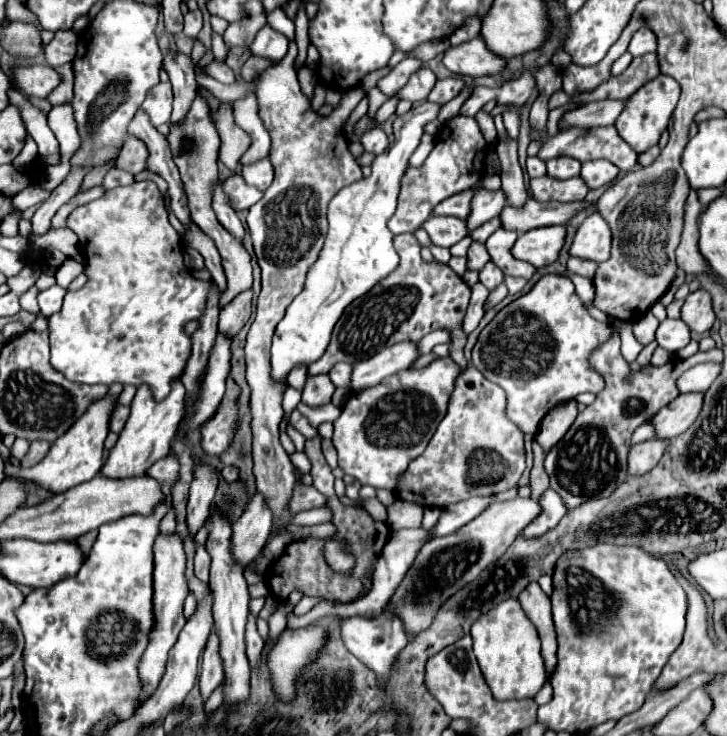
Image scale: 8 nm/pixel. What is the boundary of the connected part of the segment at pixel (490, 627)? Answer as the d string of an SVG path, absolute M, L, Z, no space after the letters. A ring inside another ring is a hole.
M507 599L481 615L471 627L471 637L483 679L497 701L535 697L535 693L545 685L547 673L541 657L539 635L517 599Z

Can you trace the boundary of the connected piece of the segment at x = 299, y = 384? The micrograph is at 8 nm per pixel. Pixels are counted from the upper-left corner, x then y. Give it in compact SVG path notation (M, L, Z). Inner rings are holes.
M295 365L295 367L291 369L287 381L289 381L289 385L293 385L293 387L297 387L297 389L303 389L307 377L309 377L309 373L307 373L307 365Z

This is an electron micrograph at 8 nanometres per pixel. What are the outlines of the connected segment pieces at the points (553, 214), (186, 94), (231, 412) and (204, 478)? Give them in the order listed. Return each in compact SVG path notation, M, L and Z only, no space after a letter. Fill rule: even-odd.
M529 199L525 203L525 209L513 209L507 205L501 211L501 227L515 231L515 233L525 233L529 229L537 227L547 227L547 225L563 225L567 219L571 219L579 209L587 207L585 201L581 203L539 203Z
M175 51L175 53L167 53L163 57L163 69L167 71L169 81L173 85L173 93L175 93L171 121L183 121L183 117L187 115L187 111L191 107L195 89L197 89L193 63L187 55Z
M227 377L227 391L223 395L219 409L201 427L201 447L205 455L219 457L229 449L239 417L237 399L239 399L239 385L231 377Z
M197 463L195 479L191 483L191 495L187 503L187 529L191 537L195 537L197 531L205 525L211 513L215 491L217 491L215 471L207 463Z

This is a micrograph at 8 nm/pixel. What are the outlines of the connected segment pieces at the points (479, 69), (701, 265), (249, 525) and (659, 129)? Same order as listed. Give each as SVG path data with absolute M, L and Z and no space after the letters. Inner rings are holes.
M477 37L467 43L449 47L443 53L443 65L457 75L481 77L481 75L501 73L501 69L505 67L505 61L495 53L491 53L485 41Z
M691 189L687 203L685 203L685 217L683 217L683 233L681 233L681 241L677 245L677 267L681 267L685 273L695 275L701 271L711 269L709 263L705 261L705 257L699 253L697 247L697 219L699 213L703 211L697 193Z
M255 493L241 519L233 523L231 535L233 559L241 563L241 567L247 567L257 557L257 553L261 553L269 535L271 535L271 509L263 501L263 495Z
M659 75L653 81L645 83L641 89L637 89L637 93L633 93L633 97L629 97L629 103L625 107L625 111L619 115L619 119L615 121L615 127L619 131L619 135L637 151L637 153L645 153L649 147L659 143L661 133L667 129L669 117L679 101L679 83L667 75Z

